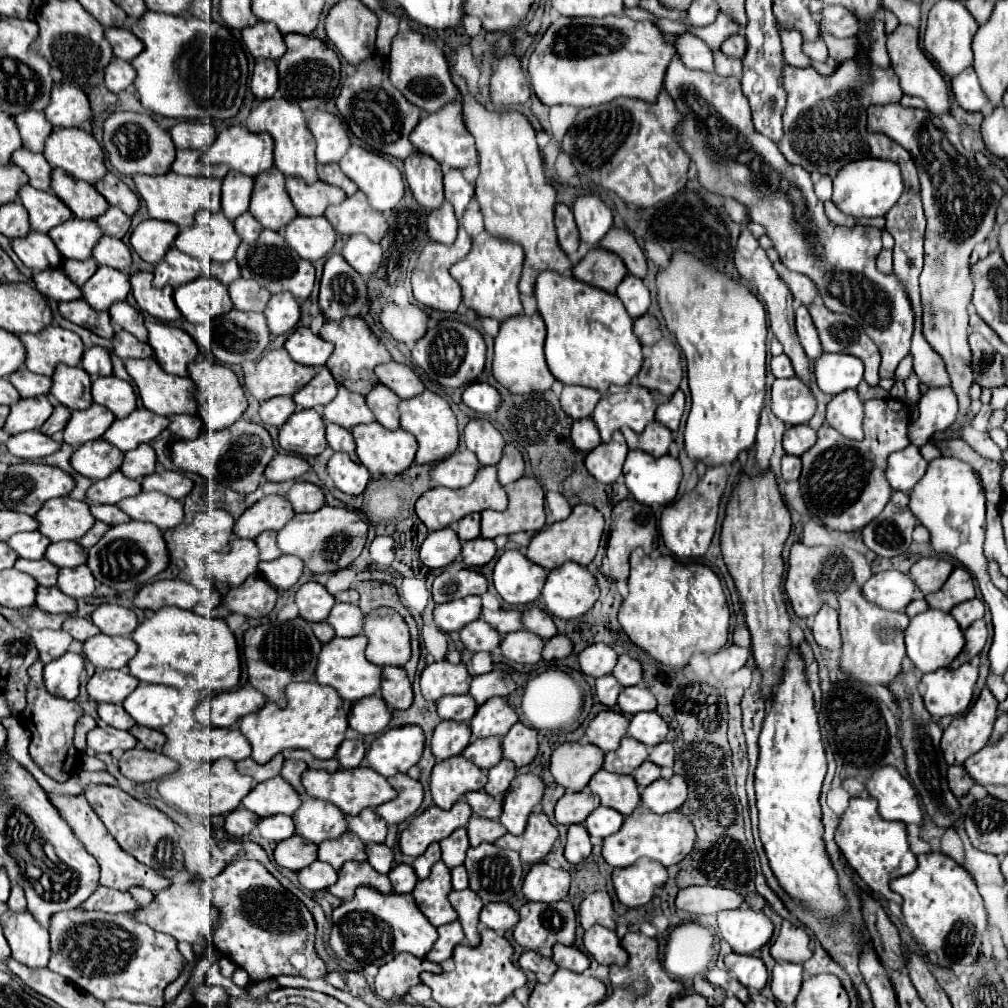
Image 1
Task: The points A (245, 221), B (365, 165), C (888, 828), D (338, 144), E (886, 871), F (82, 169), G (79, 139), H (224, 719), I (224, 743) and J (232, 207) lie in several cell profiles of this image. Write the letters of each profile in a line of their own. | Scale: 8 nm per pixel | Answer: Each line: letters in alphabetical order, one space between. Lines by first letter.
A
B
C E
D
F G
H
I
J

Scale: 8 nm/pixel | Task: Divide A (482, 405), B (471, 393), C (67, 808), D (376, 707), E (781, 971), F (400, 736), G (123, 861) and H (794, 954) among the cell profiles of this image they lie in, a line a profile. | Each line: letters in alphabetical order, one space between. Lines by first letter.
A B
C G
D
E
F
H

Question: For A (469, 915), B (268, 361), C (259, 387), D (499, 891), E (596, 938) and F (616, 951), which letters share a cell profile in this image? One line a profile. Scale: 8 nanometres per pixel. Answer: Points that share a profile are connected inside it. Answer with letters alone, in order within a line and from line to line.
A
B C
D
E F

